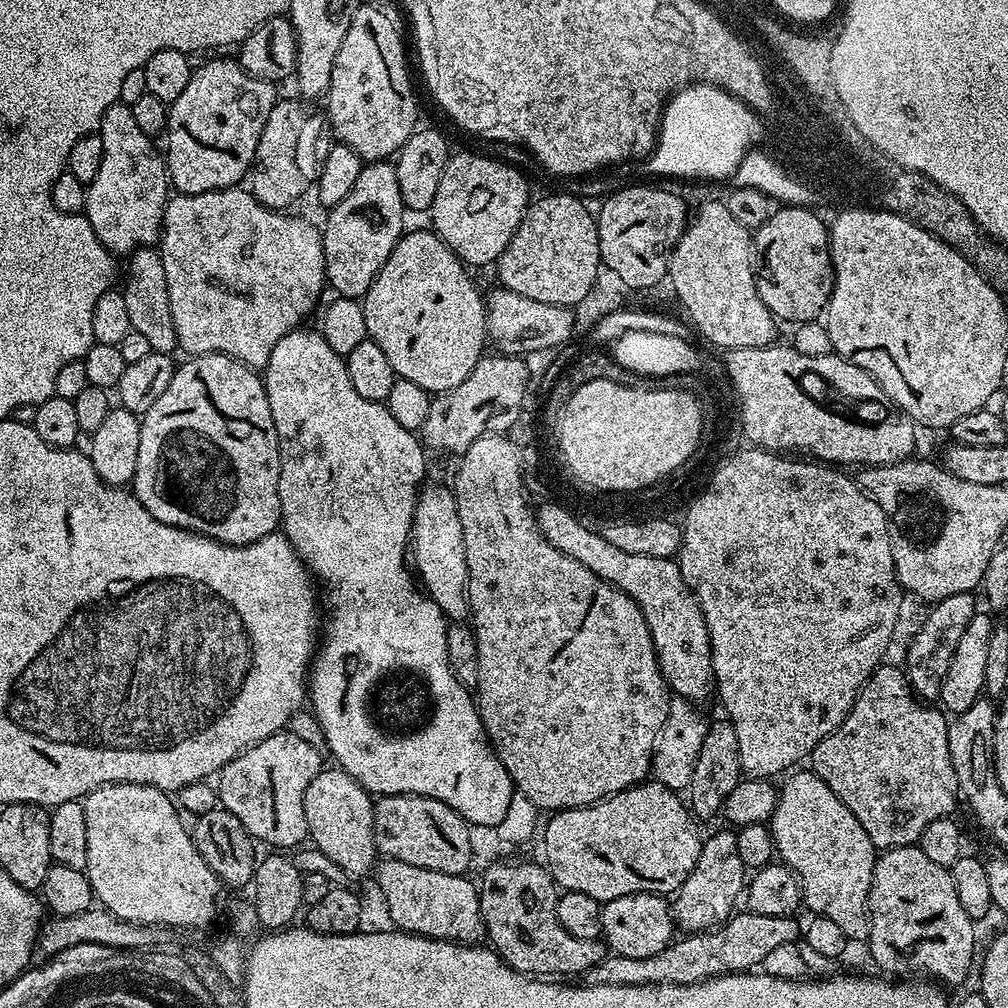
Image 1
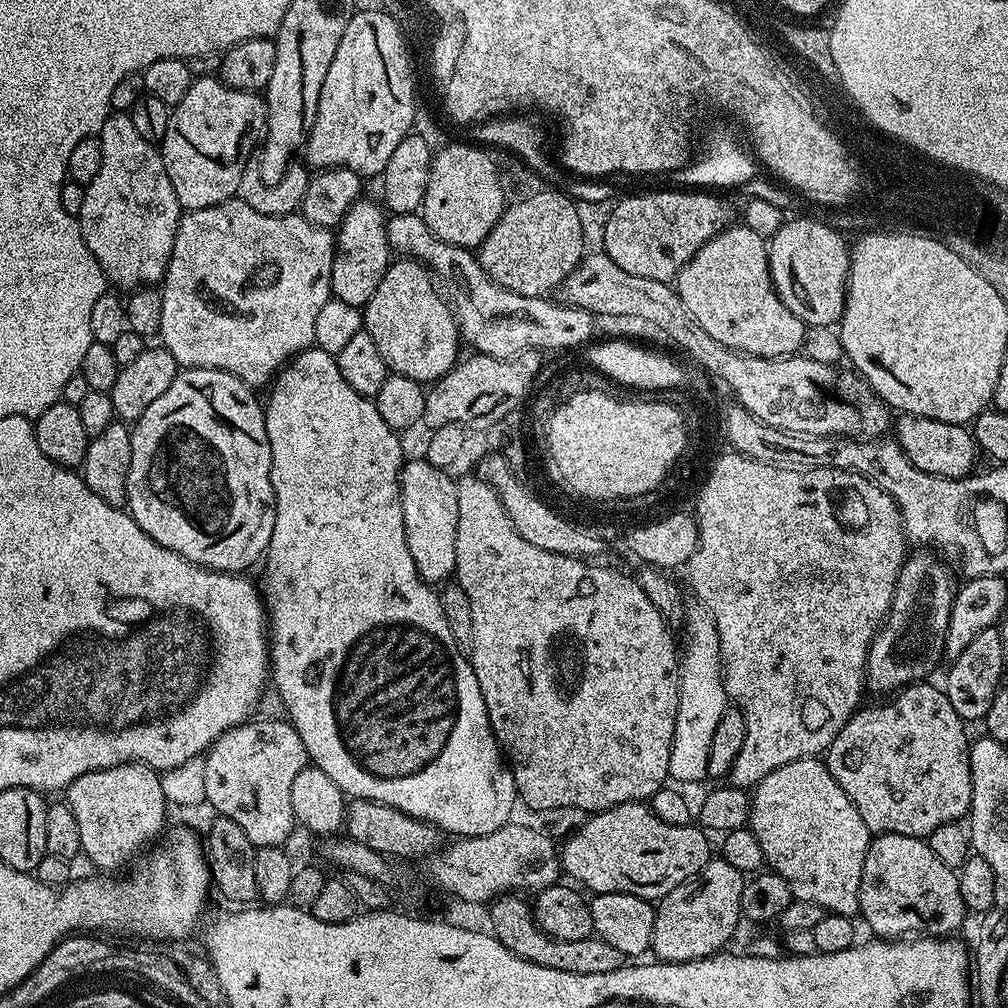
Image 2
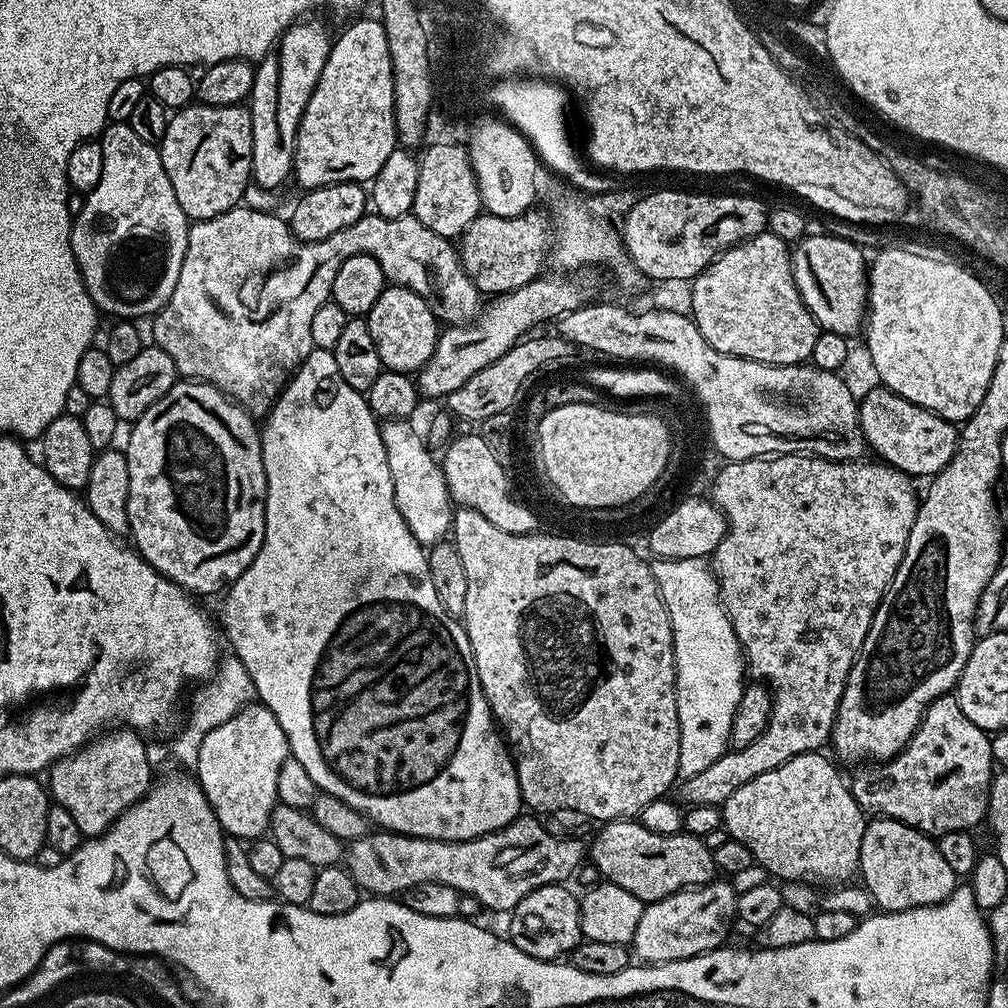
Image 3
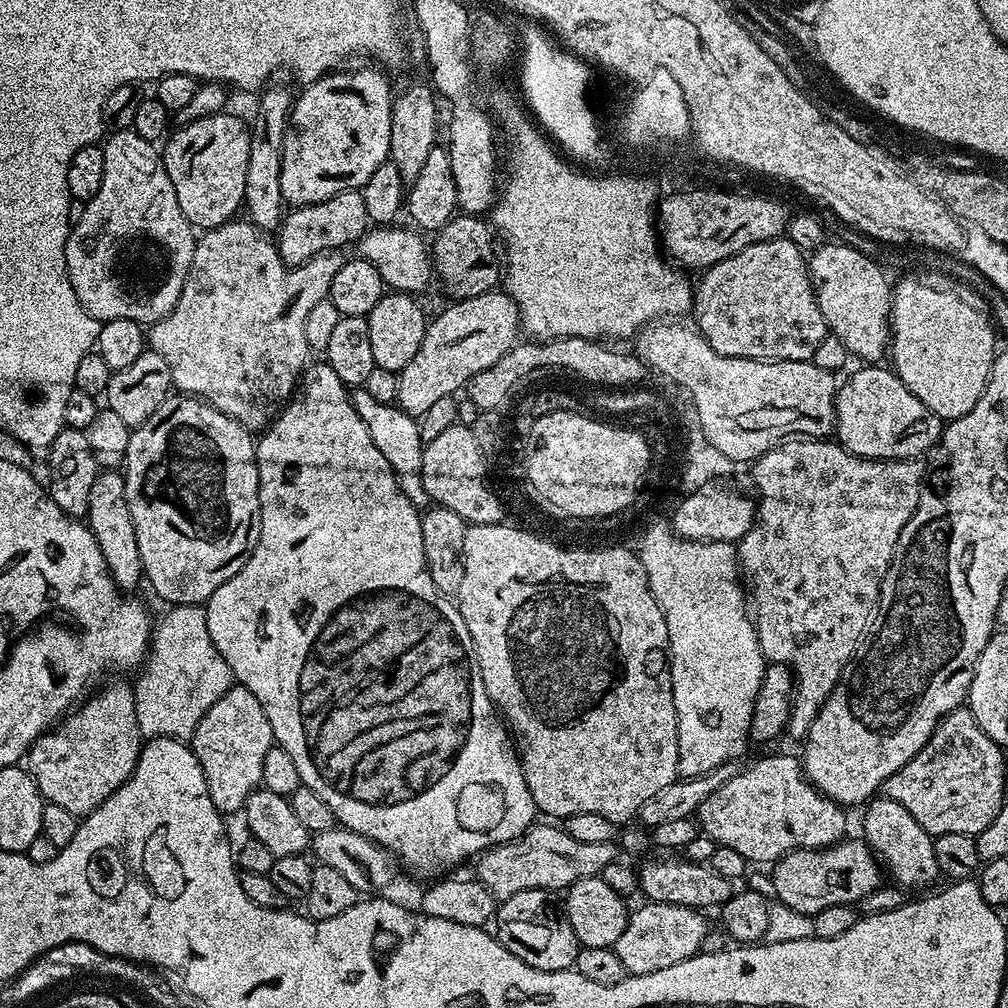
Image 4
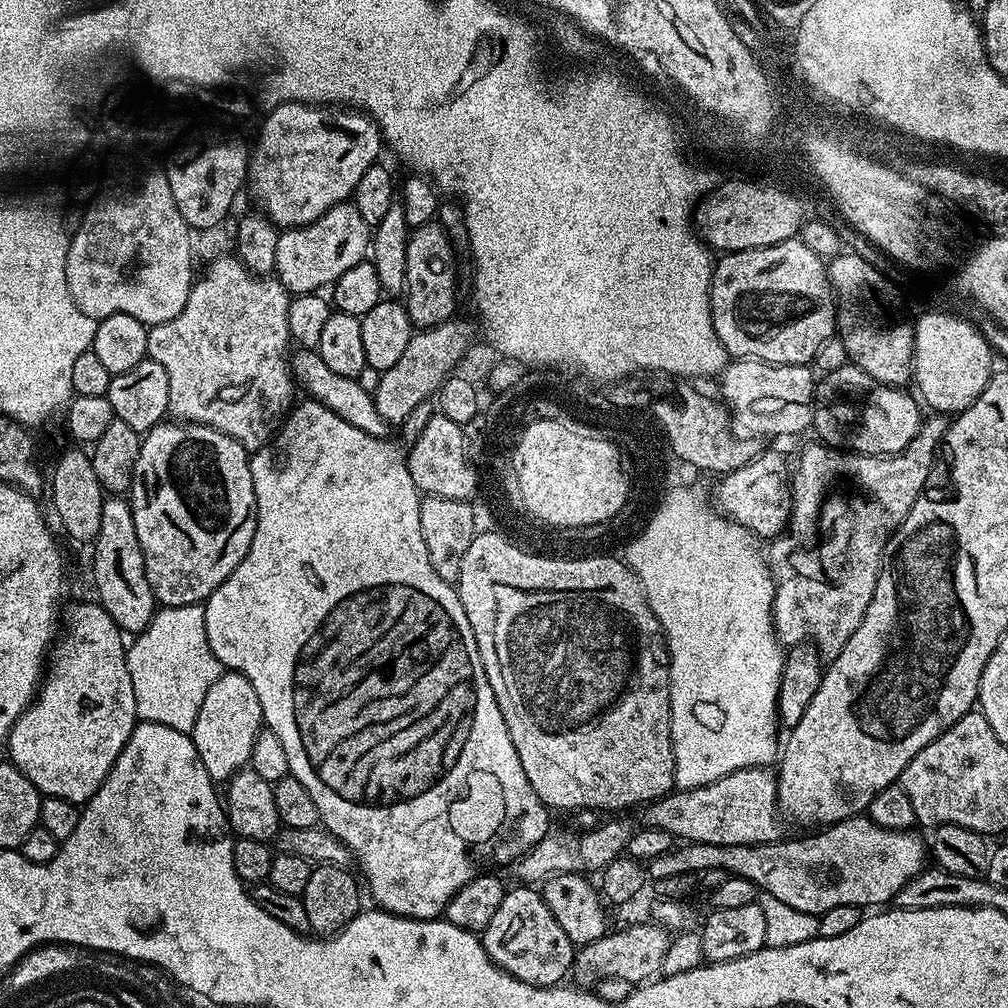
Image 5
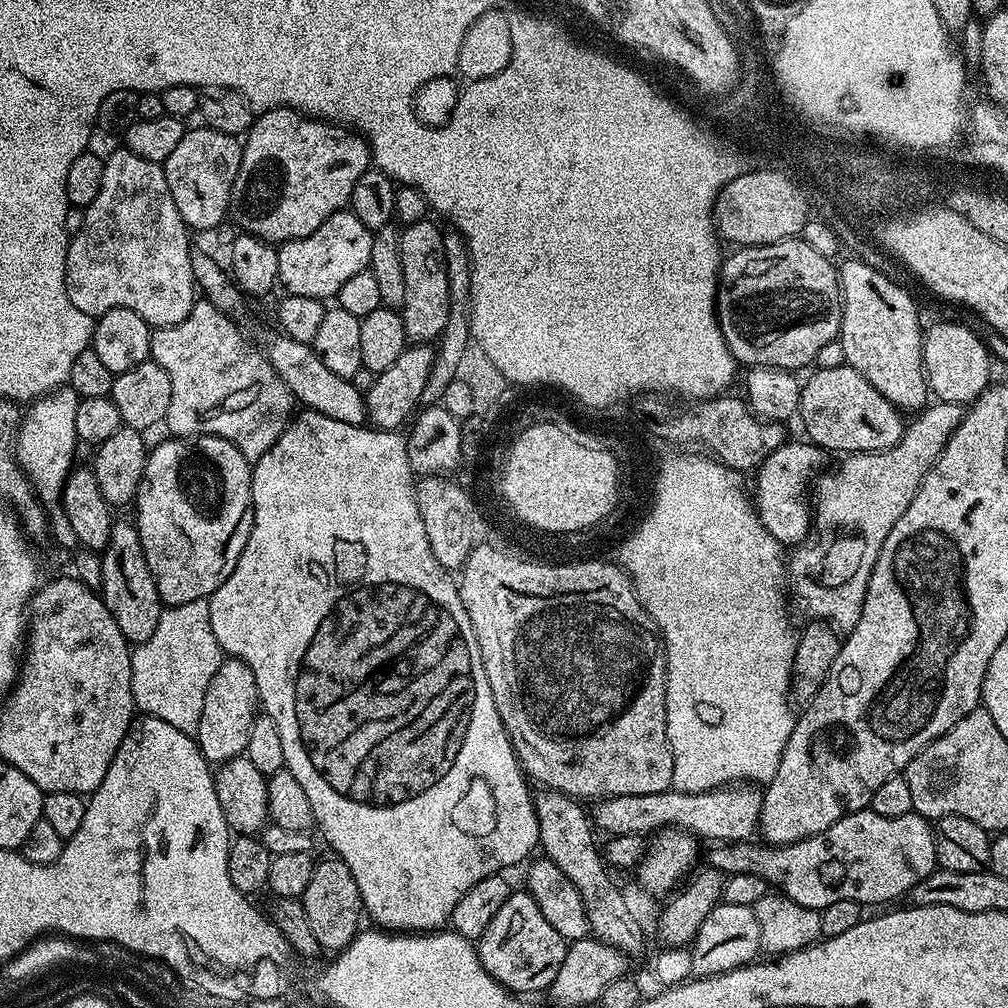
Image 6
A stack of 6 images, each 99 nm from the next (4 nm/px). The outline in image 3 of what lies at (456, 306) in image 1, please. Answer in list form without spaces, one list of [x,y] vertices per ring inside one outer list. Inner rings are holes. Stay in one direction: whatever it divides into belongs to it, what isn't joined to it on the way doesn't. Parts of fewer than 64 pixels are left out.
[[[385,286],[382,294],[378,294],[378,302],[374,302],[374,306],[368,311],[366,319],[380,363],[387,371],[419,373],[430,354],[434,354],[438,335],[436,315],[432,313],[430,306],[409,288]]]

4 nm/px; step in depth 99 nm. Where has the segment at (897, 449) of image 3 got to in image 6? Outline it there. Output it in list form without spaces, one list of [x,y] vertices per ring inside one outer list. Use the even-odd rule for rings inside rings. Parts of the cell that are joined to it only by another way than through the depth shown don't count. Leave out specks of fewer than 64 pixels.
[[[847,363],[834,370],[816,368],[813,376],[803,381],[800,389],[800,411],[798,420],[804,423],[807,439],[822,450],[855,454],[858,452],[881,452],[900,441],[905,425],[900,424],[901,413],[889,404],[887,398],[858,370],[849,368]]]

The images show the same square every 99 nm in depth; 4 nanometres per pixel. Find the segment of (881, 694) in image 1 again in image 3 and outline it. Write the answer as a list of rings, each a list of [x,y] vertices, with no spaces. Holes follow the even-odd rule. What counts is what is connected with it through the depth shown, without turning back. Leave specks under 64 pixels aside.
[[[955,695],[940,696],[929,702],[916,732],[898,755],[883,762],[872,762],[857,768],[860,769],[850,776],[852,796],[869,817],[894,818],[933,838],[939,838],[947,832],[975,829],[975,824],[979,820],[981,823],[987,817],[988,791],[994,775],[990,736],[978,726],[974,726],[974,722],[970,722],[966,714],[962,714],[962,706],[958,706]]]

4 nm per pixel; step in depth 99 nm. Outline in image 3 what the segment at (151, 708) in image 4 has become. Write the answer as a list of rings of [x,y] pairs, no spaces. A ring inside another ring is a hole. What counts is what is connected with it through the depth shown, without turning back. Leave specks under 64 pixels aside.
[[[235,654],[226,656],[219,661],[218,671],[212,679],[203,686],[197,687],[200,689],[197,690],[196,697],[192,700],[192,709],[188,712],[188,721],[185,722],[184,729],[180,733],[177,731],[171,737],[173,738],[172,756],[180,764],[195,766],[198,762],[198,749],[206,739],[206,734],[210,734],[214,726],[222,726],[222,722],[234,718],[234,714],[238,714],[256,700],[256,687],[250,674],[246,674],[246,666],[242,666],[242,662]]]

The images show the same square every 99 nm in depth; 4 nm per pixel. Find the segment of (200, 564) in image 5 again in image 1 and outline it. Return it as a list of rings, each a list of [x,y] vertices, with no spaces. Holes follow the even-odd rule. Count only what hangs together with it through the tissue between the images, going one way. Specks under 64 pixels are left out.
[[[207,352],[204,356],[192,356],[183,365],[177,367],[176,372],[170,378],[170,386],[166,386],[166,390],[162,393],[162,398],[158,398],[158,402],[154,402],[154,406],[150,406],[148,412],[143,413],[140,421],[140,437],[138,438],[138,466],[134,470],[134,478],[132,479],[130,490],[138,498],[138,502],[142,502],[142,506],[146,506],[146,510],[150,510],[150,514],[154,514],[154,518],[158,518],[158,522],[163,524],[173,524],[175,528],[185,528],[187,532],[198,532],[201,536],[208,536],[212,540],[220,540],[224,544],[253,544],[256,540],[261,540],[266,534],[277,531],[281,527],[280,518],[280,499],[278,498],[278,474],[280,473],[280,439],[278,438],[278,430],[274,430],[274,414],[270,414],[270,402],[268,395],[264,389],[264,381],[261,373],[255,368],[248,368],[240,360],[235,360],[229,356],[224,356],[221,352]]]

